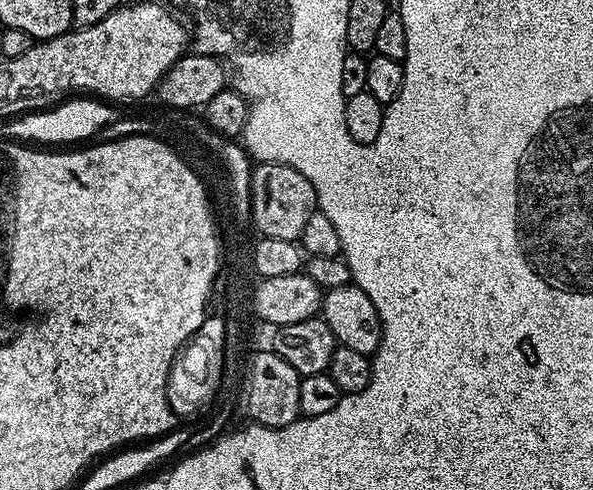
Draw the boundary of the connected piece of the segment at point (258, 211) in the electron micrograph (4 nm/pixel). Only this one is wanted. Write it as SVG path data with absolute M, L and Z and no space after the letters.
M261 163L251 172L251 220L263 237L281 237L281 241L296 241L305 229L305 221L309 221L311 214L317 210L315 190L297 169L289 169L284 163Z

